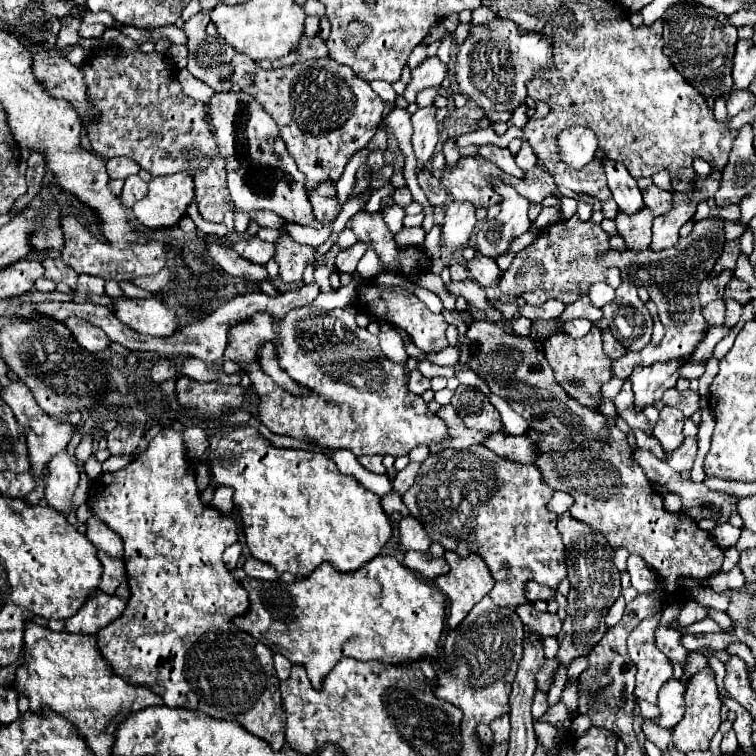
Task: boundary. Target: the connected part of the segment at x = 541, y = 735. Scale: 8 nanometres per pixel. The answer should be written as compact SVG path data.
M535 723L535 733L537 733L537 739L543 743L545 749L551 749L553 743L555 743L555 735L557 735L557 729L547 725L547 723Z

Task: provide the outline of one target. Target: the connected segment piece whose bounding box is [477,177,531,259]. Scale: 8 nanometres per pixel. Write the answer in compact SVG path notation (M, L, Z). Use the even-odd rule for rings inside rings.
M493 177L493 189L501 195L501 213L493 221L477 225L477 249L495 259L507 253L511 241L523 235L531 227L531 221L527 219L529 201L511 185L505 185L501 177Z

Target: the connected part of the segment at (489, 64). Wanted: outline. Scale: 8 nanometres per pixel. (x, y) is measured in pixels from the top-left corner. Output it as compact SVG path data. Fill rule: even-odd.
M497 17L487 25L473 25L471 35L459 47L455 77L463 95L473 99L483 113L517 109L527 97L527 81L545 67L553 65L553 49L551 39L539 33L523 33L519 27L509 21Z

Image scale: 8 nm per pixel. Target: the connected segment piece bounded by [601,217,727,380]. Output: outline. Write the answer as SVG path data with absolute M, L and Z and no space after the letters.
M709 217L709 219L695 223L689 237L679 239L677 245L663 249L661 253L653 253L651 249L645 249L645 251L627 249L621 253L609 251L603 255L601 263L619 267L623 281L637 281L637 285L649 291L649 297L657 305L659 319L665 327L665 337L661 343L647 345L645 351L625 353L621 359L617 359L617 361L623 361L623 365L619 363L613 365L613 377L626 380L635 365L653 365L657 361L681 359L681 357L687 357L697 347L705 329L705 319L701 315L701 305L697 299L697 285L705 277L705 273L711 271L713 265L717 263L717 259L723 253L725 243L727 243L725 229L719 217Z

